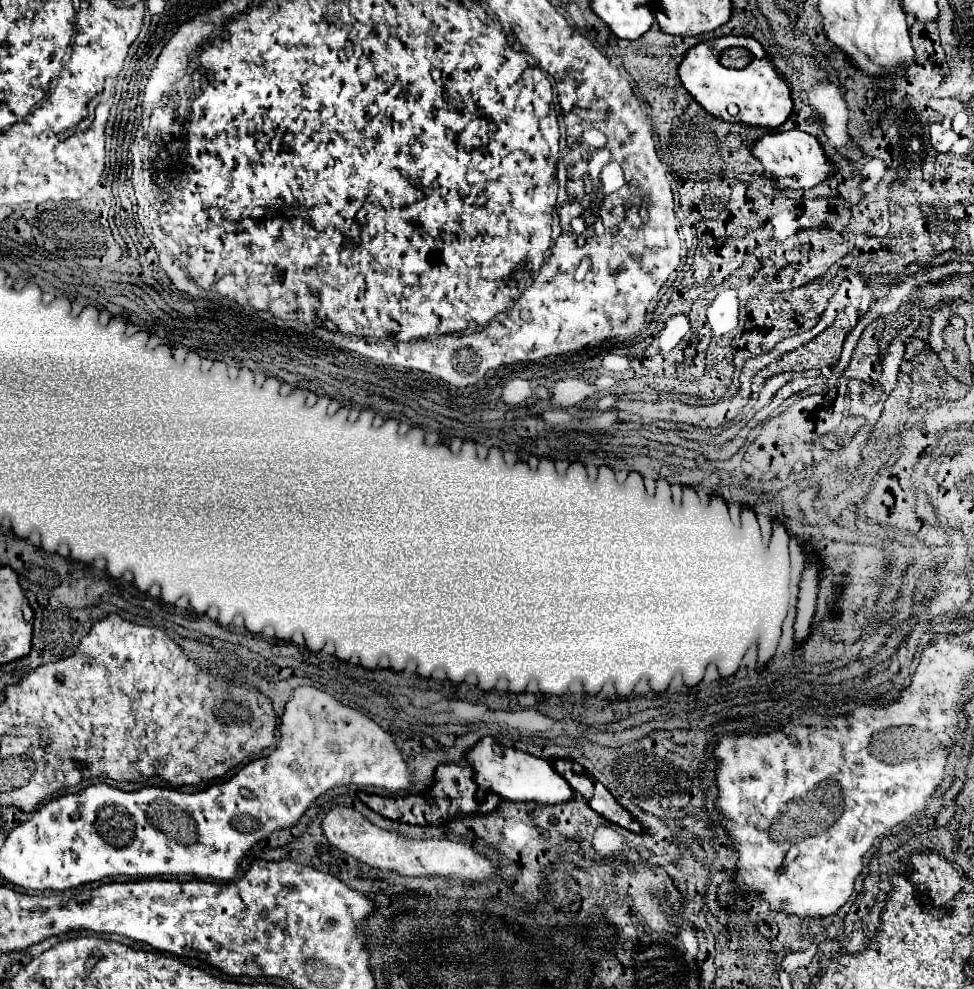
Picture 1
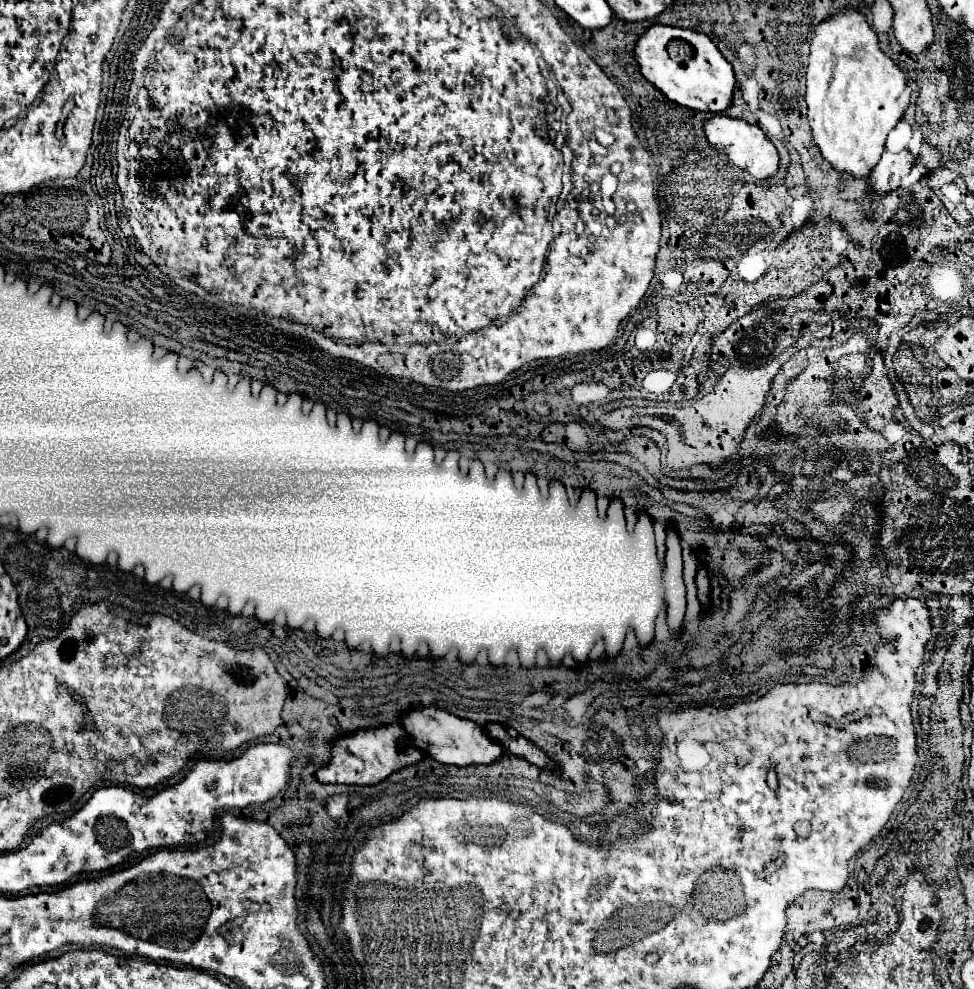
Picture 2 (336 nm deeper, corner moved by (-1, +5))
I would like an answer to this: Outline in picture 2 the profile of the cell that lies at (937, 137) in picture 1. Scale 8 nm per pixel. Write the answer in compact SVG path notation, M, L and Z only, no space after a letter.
M885 151L881 155L881 161L871 171L871 187L881 193L889 193L897 189L899 179L903 179L915 163L917 157L913 157L909 151L901 151L901 153Z

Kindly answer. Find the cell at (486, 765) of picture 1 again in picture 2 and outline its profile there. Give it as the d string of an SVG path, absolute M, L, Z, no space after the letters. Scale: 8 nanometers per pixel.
M425 707L419 711L411 711L403 717L403 727L411 735L411 743L423 751L427 751L435 761L467 767L467 765L491 765L499 761L505 755L505 749L501 743L491 739L485 733L483 725L477 725L469 719L455 717L443 709Z

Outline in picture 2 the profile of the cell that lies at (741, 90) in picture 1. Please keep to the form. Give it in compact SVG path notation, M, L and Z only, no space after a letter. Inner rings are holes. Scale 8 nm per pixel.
M655 23L651 29L647 29L639 37L639 41L635 45L635 61L639 63L641 73L647 81L651 81L663 95L667 95L671 101L675 101L683 107L689 107L695 111L723 113L733 103L733 89L735 89L735 81L737 81L733 67L705 33ZM671 39L683 39L683 41L691 43L691 47L695 49L693 59L689 59L687 63L673 61L667 53L667 43Z

